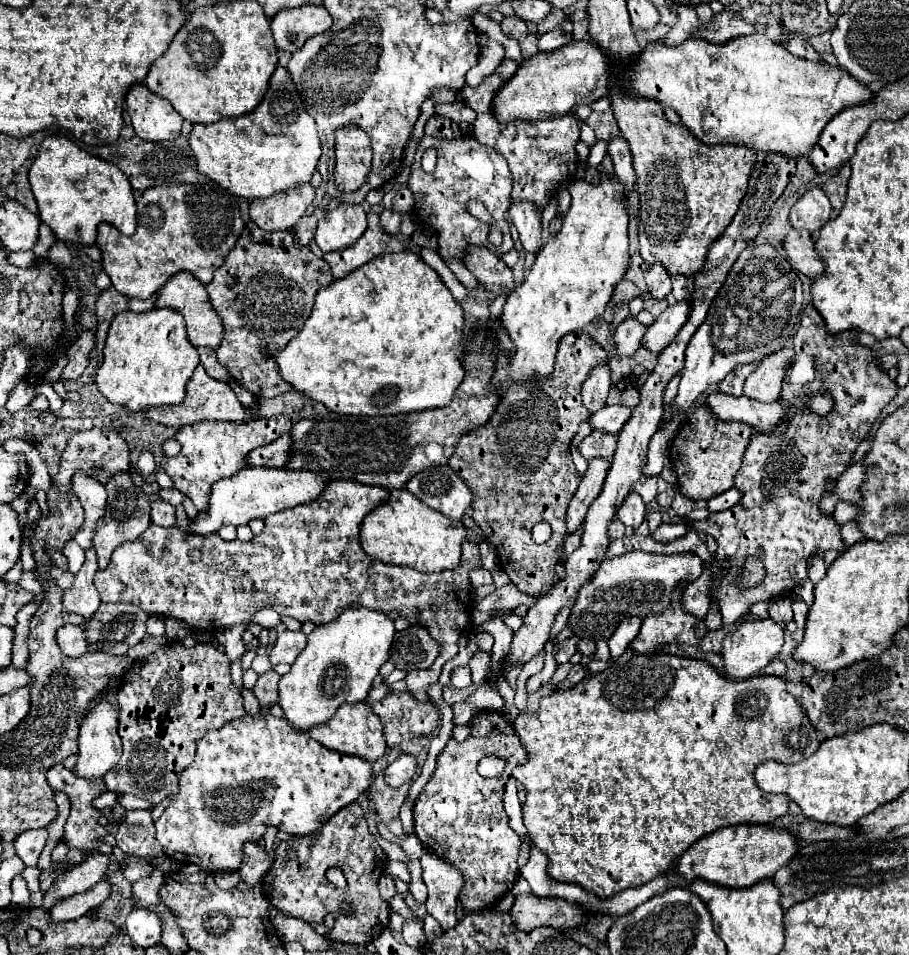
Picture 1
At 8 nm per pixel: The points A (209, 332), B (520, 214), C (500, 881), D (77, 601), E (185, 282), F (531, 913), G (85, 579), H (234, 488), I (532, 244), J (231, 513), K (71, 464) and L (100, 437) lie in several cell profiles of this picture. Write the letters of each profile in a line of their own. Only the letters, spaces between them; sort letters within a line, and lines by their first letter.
A E
B I
C
D G
F
H J
K L

